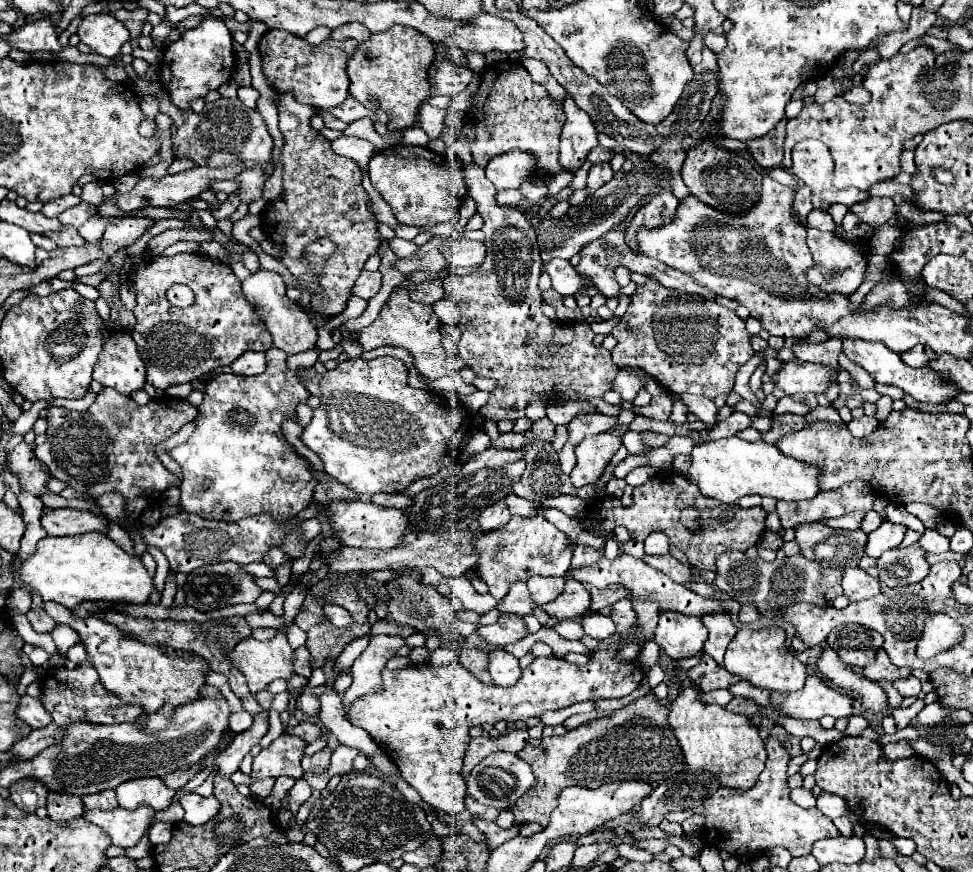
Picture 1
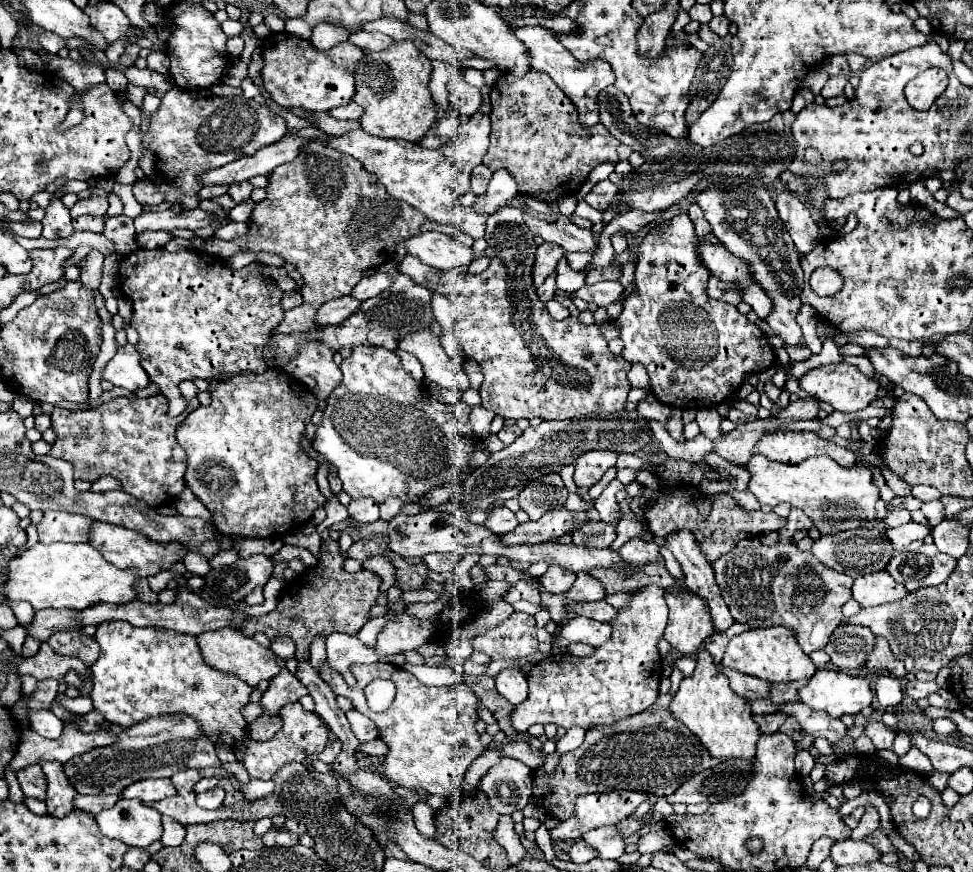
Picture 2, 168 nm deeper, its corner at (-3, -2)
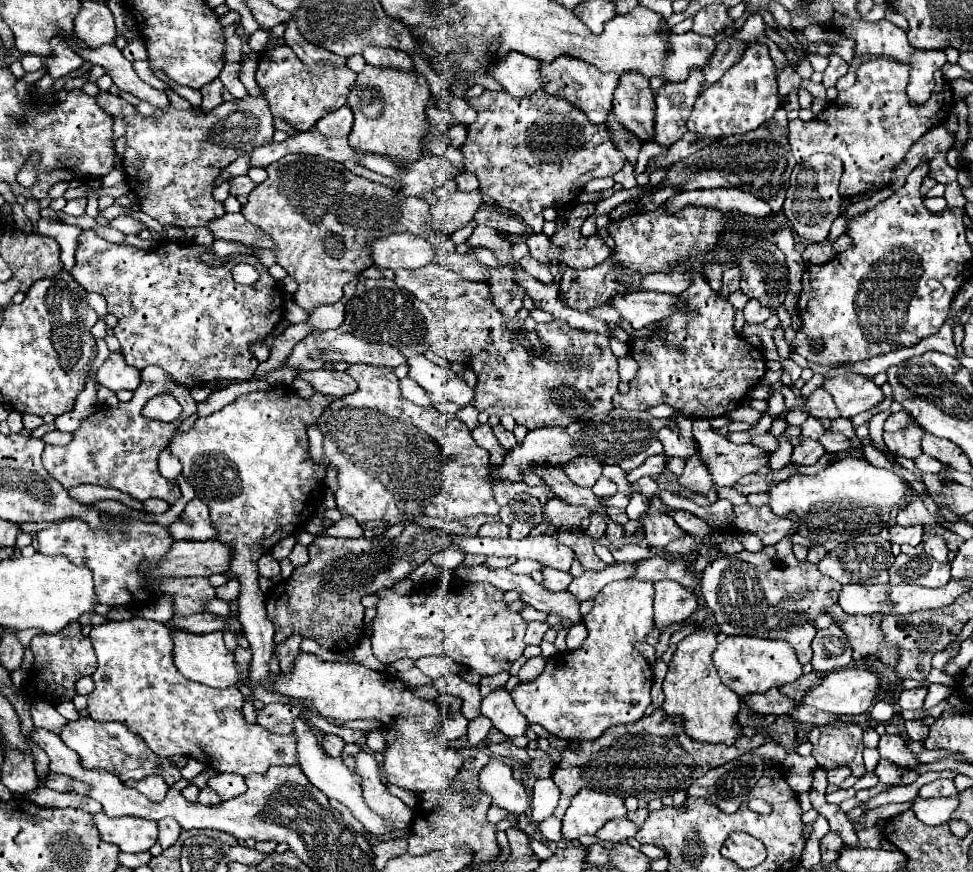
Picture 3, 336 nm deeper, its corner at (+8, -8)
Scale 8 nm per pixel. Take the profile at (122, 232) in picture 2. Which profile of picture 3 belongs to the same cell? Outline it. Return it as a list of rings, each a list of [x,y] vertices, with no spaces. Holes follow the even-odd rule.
[[[120,215],[120,217],[116,217],[116,219],[112,219],[110,221],[110,225],[114,227],[114,229],[118,229],[118,231],[122,231],[122,233],[134,233],[134,235],[138,235],[142,229],[148,229],[146,225],[140,225],[140,223],[136,223],[132,217],[128,217],[128,215]]]

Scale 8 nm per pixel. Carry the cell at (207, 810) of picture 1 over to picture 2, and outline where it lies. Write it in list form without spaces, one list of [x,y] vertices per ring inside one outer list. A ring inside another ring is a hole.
[[[215,785],[213,789],[197,795],[197,805],[203,807],[203,809],[217,809],[217,807],[223,805],[223,799],[225,799],[223,787],[221,785]]]

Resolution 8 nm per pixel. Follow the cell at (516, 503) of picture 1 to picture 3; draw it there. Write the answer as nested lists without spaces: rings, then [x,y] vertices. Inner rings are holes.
[[[358,363],[350,365],[346,373],[356,379],[358,389],[342,399],[334,399],[318,419],[324,435],[324,455],[338,469],[338,489],[334,493],[338,509],[350,513],[358,523],[386,521],[392,525],[410,521],[416,515],[448,517],[448,521],[472,515],[498,515],[500,505],[486,479],[490,455],[472,439],[472,433],[456,415],[442,413],[436,407],[418,407],[404,399],[392,369]]]

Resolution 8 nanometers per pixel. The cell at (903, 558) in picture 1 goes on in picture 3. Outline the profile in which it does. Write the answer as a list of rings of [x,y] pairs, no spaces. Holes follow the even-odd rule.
[[[900,553],[890,567],[890,583],[910,583],[922,587],[942,587],[950,581],[950,565],[932,561],[928,555],[904,555]]]

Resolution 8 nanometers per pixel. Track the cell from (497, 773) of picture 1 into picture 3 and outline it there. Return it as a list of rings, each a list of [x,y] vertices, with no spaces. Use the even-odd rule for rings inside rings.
[[[492,757],[488,765],[480,771],[480,785],[486,795],[490,795],[492,805],[506,809],[508,813],[524,813],[530,807],[528,793],[522,783],[512,777],[512,767],[502,759]]]

